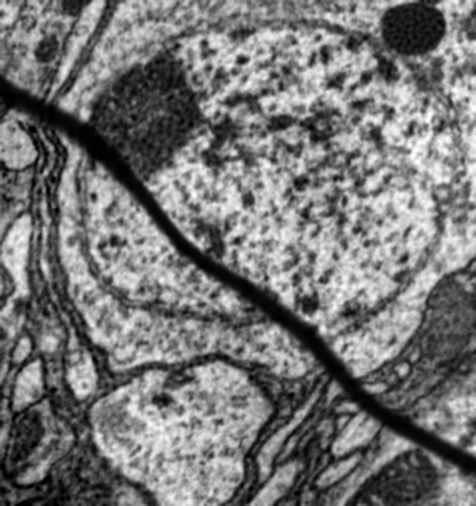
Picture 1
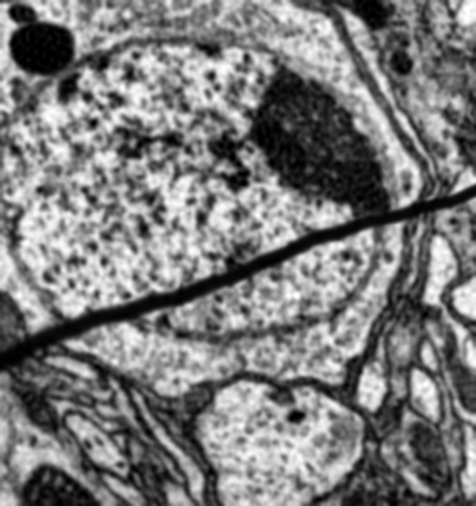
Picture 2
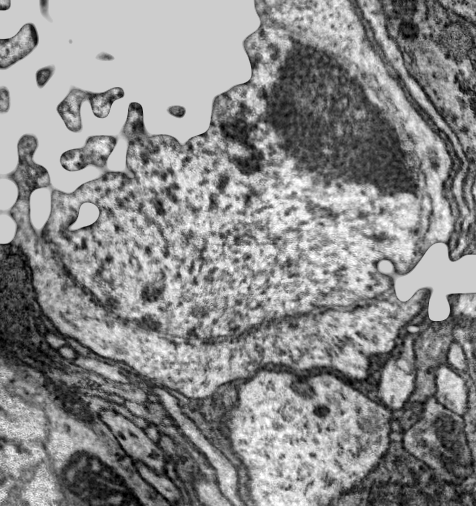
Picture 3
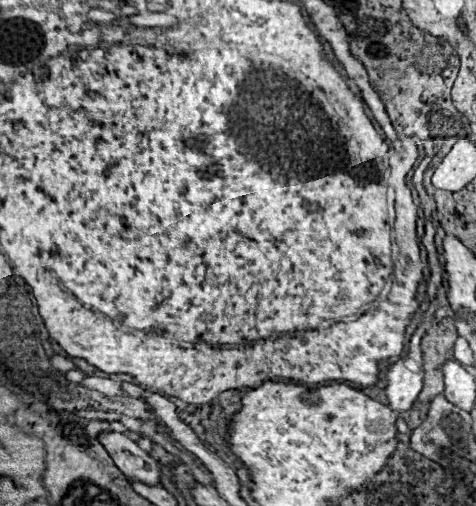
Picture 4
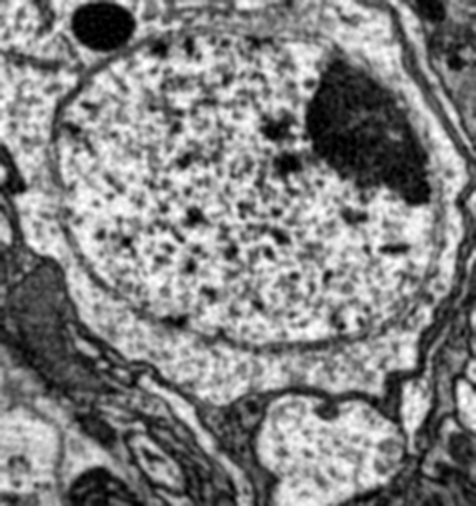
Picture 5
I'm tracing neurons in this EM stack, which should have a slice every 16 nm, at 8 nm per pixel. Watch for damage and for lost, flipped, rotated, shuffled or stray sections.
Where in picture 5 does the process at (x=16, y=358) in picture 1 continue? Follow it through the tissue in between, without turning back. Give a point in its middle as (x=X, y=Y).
(x=471, y=371)

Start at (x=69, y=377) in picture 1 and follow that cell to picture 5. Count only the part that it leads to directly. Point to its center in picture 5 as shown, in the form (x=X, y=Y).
(x=414, y=406)

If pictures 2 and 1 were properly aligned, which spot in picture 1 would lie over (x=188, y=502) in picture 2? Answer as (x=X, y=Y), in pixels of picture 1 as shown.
(x=271, y=483)

